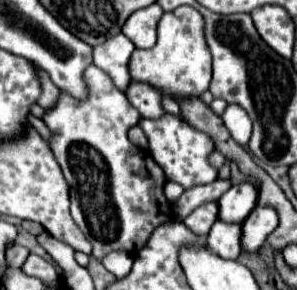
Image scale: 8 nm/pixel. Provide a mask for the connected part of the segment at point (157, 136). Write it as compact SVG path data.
M163 114L157 120L141 120L139 126L145 130L149 138L149 148L153 150L155 162L163 168L169 180L181 184L183 188L189 188L213 182L217 178L217 168L209 162L209 156L215 152L215 142L209 134L195 130L189 122L185 122L175 114Z

